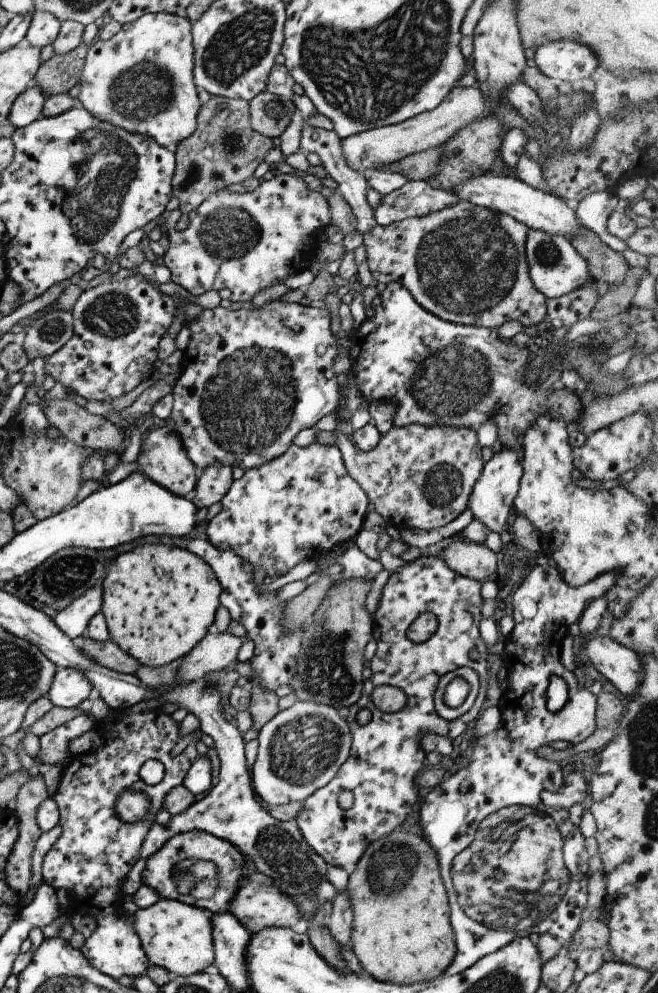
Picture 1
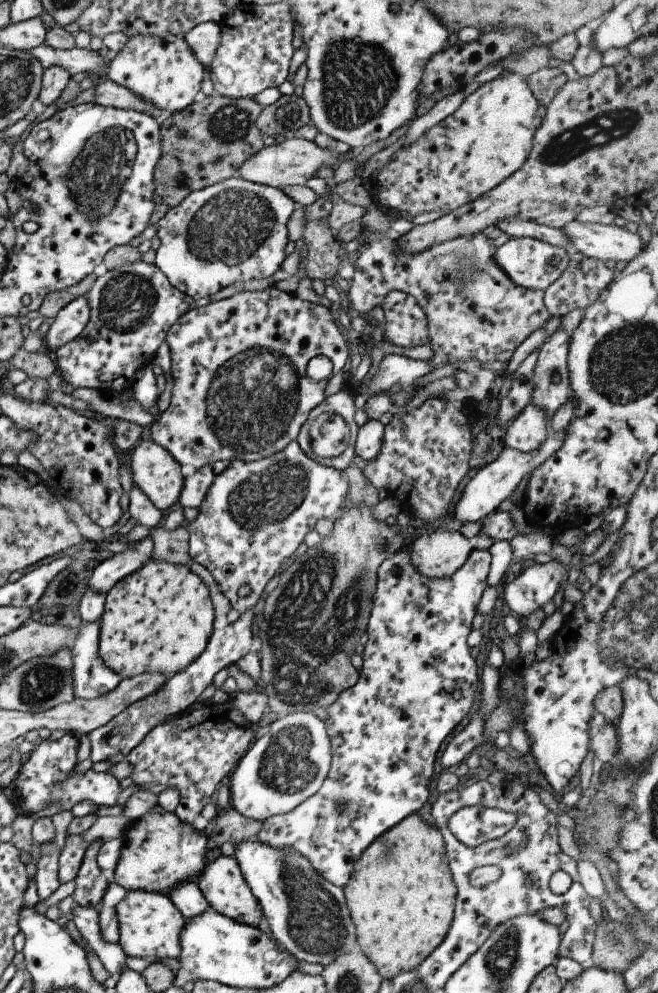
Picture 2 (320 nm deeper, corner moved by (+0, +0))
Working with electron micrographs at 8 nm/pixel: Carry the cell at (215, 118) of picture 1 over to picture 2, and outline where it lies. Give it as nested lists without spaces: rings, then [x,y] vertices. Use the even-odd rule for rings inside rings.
[[[215,94],[205,97],[198,96],[187,107],[164,115],[159,120],[160,157],[153,169],[154,192],[167,207],[179,204],[189,192],[221,182],[234,176],[235,171],[250,156],[257,154],[263,146],[263,135],[255,126],[255,119],[259,116],[262,106],[253,99],[230,99]]]

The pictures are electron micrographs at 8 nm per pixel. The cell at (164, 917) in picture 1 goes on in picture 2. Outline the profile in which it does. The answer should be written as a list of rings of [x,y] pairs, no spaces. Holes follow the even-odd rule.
[[[129,890],[114,906],[118,922],[118,941],[116,942],[127,956],[135,958],[177,958],[179,952],[178,936],[184,923],[184,916],[175,908],[171,899],[163,892]]]

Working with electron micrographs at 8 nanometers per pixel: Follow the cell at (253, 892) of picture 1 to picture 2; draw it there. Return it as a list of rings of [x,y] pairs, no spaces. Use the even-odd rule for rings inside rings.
[[[219,855],[217,858],[207,861],[202,871],[195,878],[195,882],[208,906],[215,912],[235,922],[252,927],[257,926],[262,915],[260,904],[243,880],[239,865],[234,858]]]

